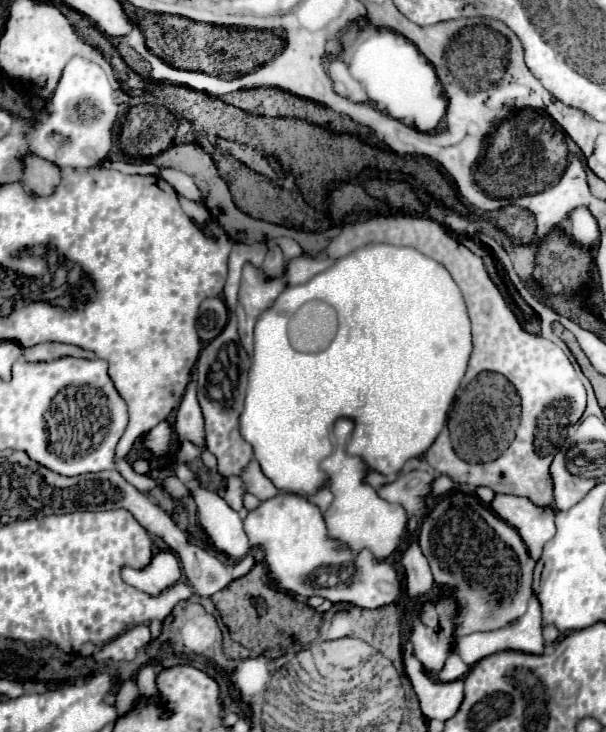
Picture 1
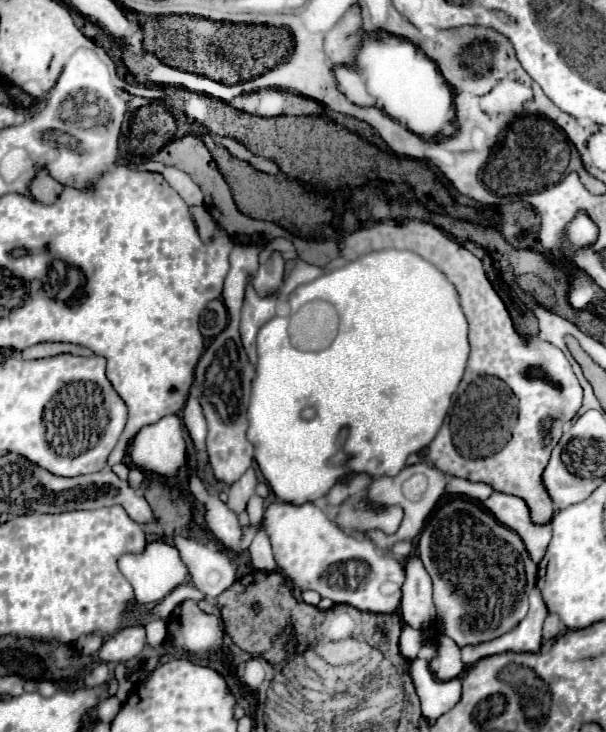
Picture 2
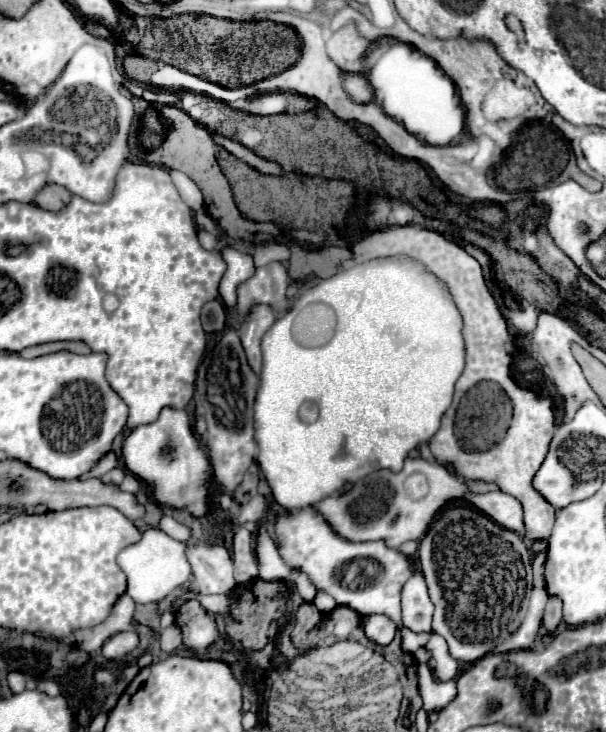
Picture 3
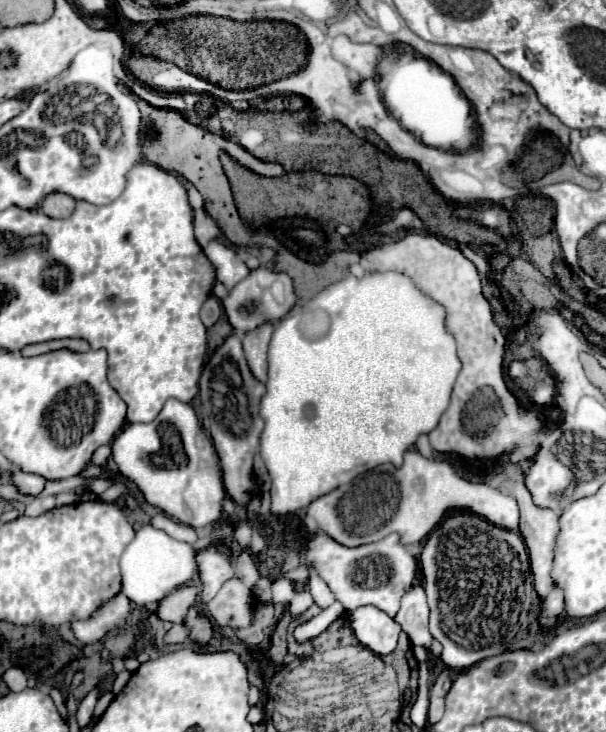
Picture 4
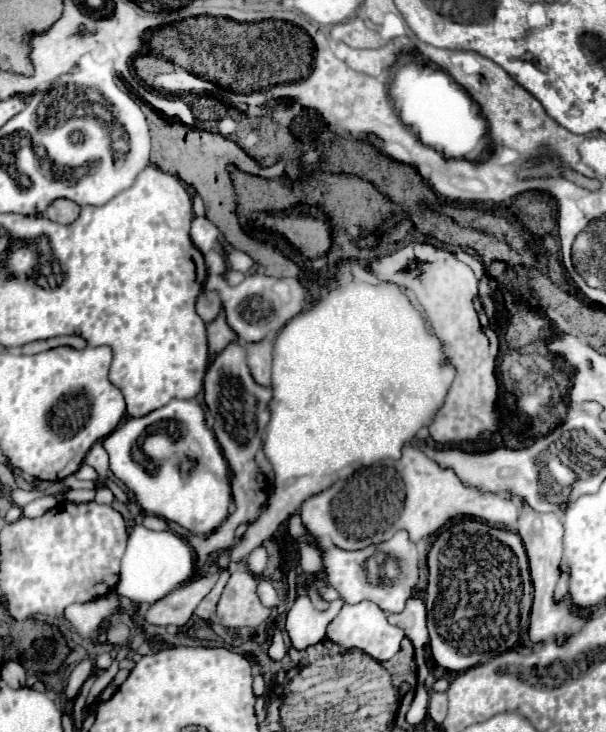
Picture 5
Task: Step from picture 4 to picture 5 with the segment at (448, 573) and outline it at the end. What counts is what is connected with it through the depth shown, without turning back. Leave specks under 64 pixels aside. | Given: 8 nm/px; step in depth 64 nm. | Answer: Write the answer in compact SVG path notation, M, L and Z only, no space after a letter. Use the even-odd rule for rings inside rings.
M464 518L452 522L448 528L438 532L428 556L428 588L426 588L426 608L428 608L428 632L430 648L434 660L452 672L462 672L498 654L514 648L520 636L526 632L530 622L530 608L534 598L534 588L528 570L528 556L516 532L498 530L482 520Z

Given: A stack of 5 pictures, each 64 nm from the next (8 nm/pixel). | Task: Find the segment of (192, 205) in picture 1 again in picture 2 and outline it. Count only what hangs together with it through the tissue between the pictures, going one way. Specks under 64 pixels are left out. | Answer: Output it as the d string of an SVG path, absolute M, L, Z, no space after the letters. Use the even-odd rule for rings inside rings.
M190 206L190 214L198 226L198 234L204 242L208 242L214 234L214 228L216 228L216 222L212 220L212 216L208 214L208 210L204 206Z

